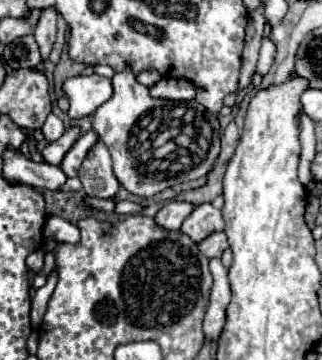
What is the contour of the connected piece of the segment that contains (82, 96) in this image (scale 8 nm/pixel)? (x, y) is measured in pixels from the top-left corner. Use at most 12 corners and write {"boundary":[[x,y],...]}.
{"boundary":[[77,75],[63,83],[69,117],[93,115],[113,95],[111,79]]}

